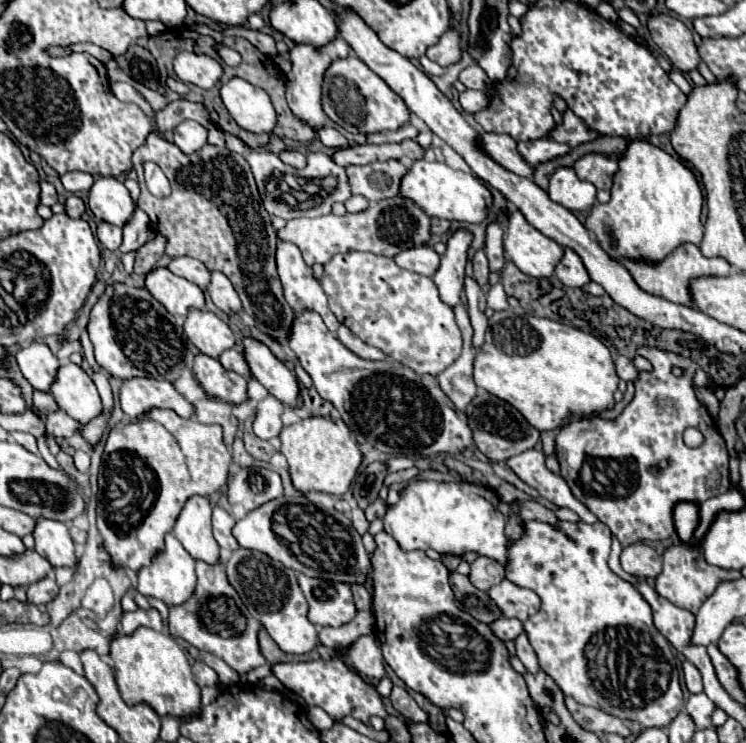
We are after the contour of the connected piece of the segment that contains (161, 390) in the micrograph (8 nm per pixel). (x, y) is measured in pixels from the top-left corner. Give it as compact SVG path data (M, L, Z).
M133 377L129 381L123 381L119 399L121 399L123 413L127 413L129 417L139 417L151 407L171 409L179 417L193 415L193 405L187 403L169 381Z

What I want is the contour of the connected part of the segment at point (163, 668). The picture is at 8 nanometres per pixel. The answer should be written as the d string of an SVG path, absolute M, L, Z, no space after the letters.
M137 627L131 635L117 633L111 641L111 661L119 693L127 705L137 705L141 701L149 703L159 715L175 715L181 721L197 713L201 707L201 689L193 681L189 661L167 633L153 631L147 627Z

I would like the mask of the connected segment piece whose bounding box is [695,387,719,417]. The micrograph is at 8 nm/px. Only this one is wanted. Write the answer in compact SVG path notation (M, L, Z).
M695 387L695 391L697 391L697 399L709 409L709 413L715 417L717 415L717 411L719 411L719 401L717 401L717 397L713 395L713 391L711 389L699 389L699 387Z

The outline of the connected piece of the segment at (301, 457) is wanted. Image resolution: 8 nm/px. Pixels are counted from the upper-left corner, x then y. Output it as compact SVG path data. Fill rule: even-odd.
M313 415L289 427L283 427L279 439L281 453L289 461L293 485L299 491L325 491L331 495L343 495L349 491L349 485L363 463L363 451L351 437L351 431L343 423L343 419L333 421L331 417Z

